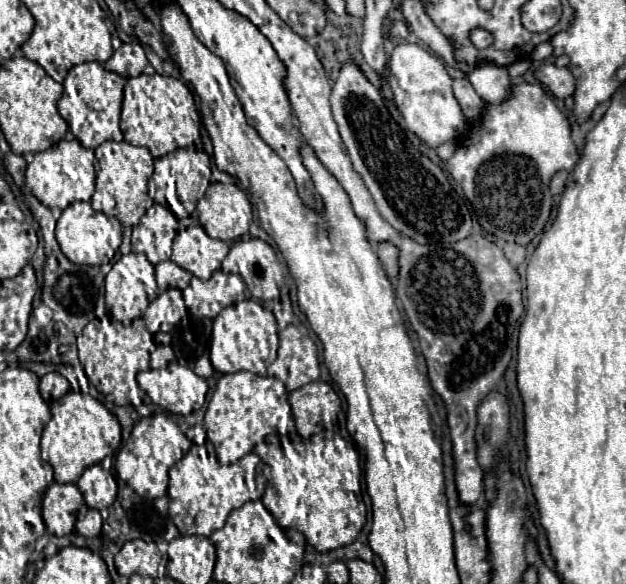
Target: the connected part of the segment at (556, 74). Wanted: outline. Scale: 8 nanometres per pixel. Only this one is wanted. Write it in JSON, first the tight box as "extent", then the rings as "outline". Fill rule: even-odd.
{"extent":[535,63,575,99],"outline":[[[543,63],[535,69],[535,79],[541,81],[557,99],[565,99],[575,91],[575,79],[567,67],[557,67],[551,63]]]}

